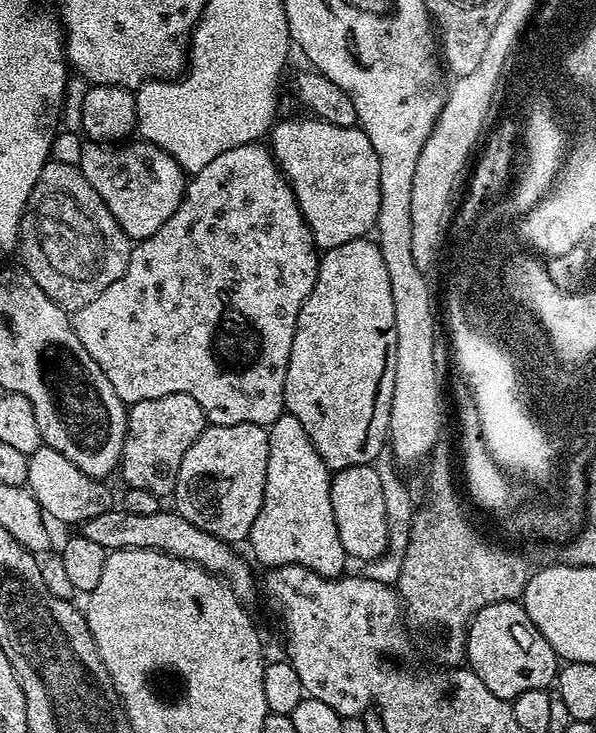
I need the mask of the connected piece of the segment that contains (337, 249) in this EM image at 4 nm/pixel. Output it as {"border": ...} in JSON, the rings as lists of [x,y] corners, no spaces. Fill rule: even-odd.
{"border":[[[372,238],[351,240],[327,249],[319,257],[316,281],[296,319],[294,342],[284,383],[287,415],[302,422],[314,450],[330,470],[372,464],[389,443],[388,423],[394,394],[396,327],[390,274],[382,262],[380,245]]]}

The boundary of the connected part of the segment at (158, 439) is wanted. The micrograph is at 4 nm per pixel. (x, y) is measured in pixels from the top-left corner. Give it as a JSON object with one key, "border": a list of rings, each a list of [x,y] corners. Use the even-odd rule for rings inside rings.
{"border":[[[166,394],[166,398],[150,398],[131,405],[127,413],[128,425],[118,465],[119,475],[124,475],[123,483],[130,488],[150,490],[150,494],[161,498],[171,497],[186,450],[204,433],[206,417],[202,406],[190,394]]]}

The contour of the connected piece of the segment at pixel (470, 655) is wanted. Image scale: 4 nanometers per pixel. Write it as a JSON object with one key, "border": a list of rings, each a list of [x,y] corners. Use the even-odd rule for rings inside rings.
{"border":[[[507,600],[494,602],[477,614],[468,626],[468,643],[466,645],[466,664],[478,678],[482,678],[486,690],[490,694],[498,694],[498,698],[509,702],[518,694],[526,694],[526,690],[547,689],[558,675],[558,657],[556,651],[542,638],[542,634],[530,622],[523,603]]]}

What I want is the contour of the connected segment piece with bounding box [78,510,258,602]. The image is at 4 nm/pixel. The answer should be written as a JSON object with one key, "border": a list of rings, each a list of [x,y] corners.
{"border":[[[109,510],[79,525],[78,532],[109,550],[145,548],[155,552],[167,552],[177,560],[187,560],[189,564],[195,564],[205,572],[221,577],[241,602],[248,602],[248,599],[258,592],[257,577],[256,580],[252,577],[247,562],[235,552],[237,549],[233,545],[214,538],[214,534],[206,534],[206,530],[198,530],[198,526],[186,522],[186,518],[182,518],[175,510],[161,510],[154,514],[130,514],[123,510]]]}

